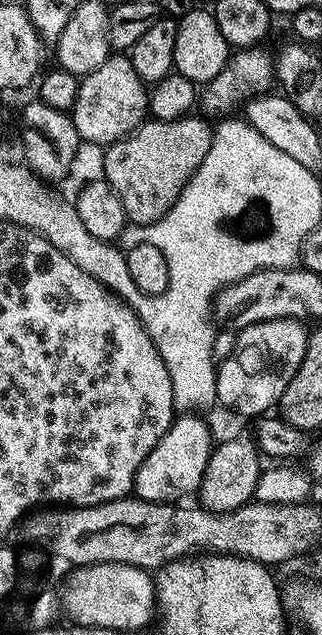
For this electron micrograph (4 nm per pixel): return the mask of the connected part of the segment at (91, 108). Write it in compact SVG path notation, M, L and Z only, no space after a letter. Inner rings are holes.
M112 55L102 67L82 78L70 116L80 132L81 142L107 147L123 142L144 124L150 109L149 98L146 82L133 67L131 56Z

